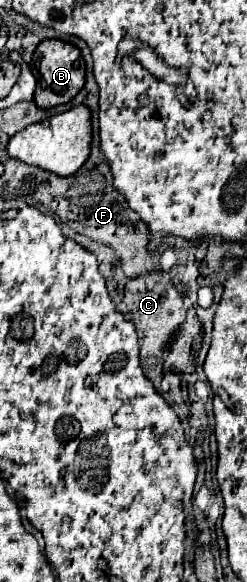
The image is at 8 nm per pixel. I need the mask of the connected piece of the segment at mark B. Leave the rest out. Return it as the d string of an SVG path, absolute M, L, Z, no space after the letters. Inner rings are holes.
M44 39L34 51L34 57L30 61L30 69L38 81L36 91L34 91L34 103L40 109L64 105L84 87L86 65L80 55L80 49L76 49L74 45L64 43L60 39Z

